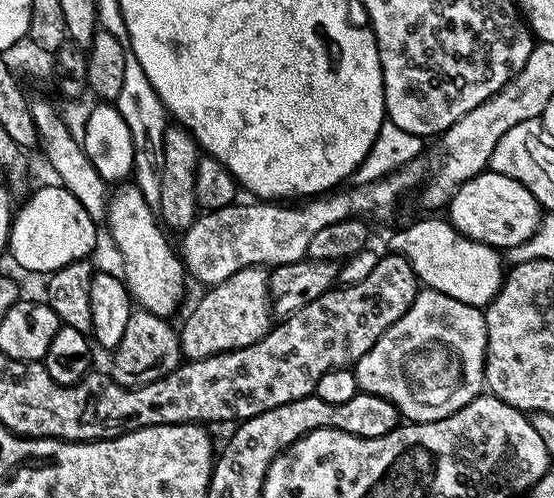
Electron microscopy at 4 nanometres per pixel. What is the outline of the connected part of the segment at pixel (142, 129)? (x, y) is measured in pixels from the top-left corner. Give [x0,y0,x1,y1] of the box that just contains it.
[114,50,170,209]

